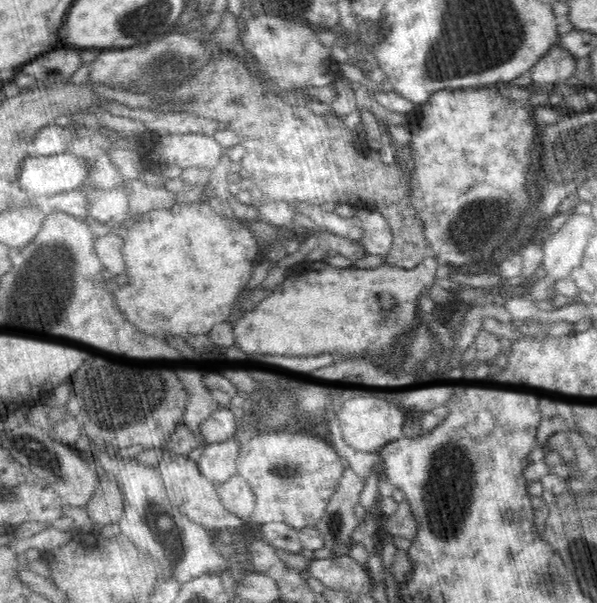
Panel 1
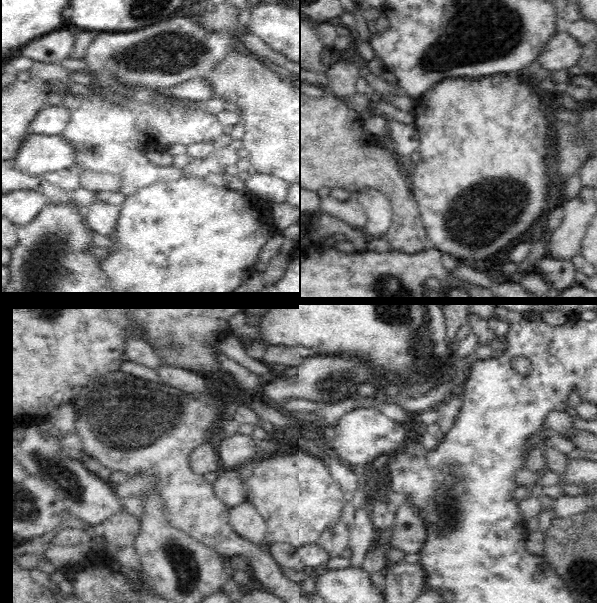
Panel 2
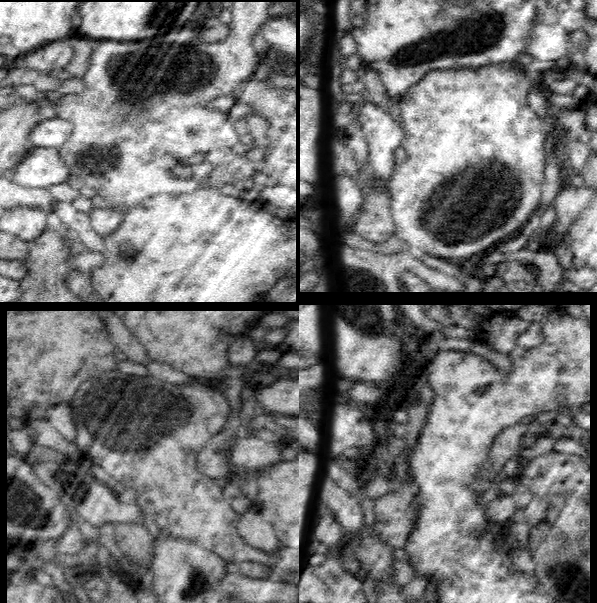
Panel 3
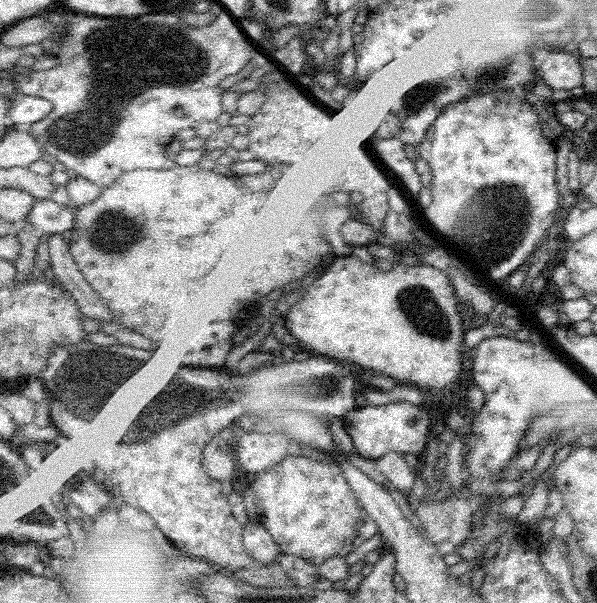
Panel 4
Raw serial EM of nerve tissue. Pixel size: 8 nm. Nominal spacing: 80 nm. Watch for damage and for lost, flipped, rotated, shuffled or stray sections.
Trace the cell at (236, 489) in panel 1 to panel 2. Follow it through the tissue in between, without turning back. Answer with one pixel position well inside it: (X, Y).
(245, 519)

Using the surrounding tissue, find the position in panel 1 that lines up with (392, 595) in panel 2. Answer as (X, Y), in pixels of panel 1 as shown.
(393, 585)

